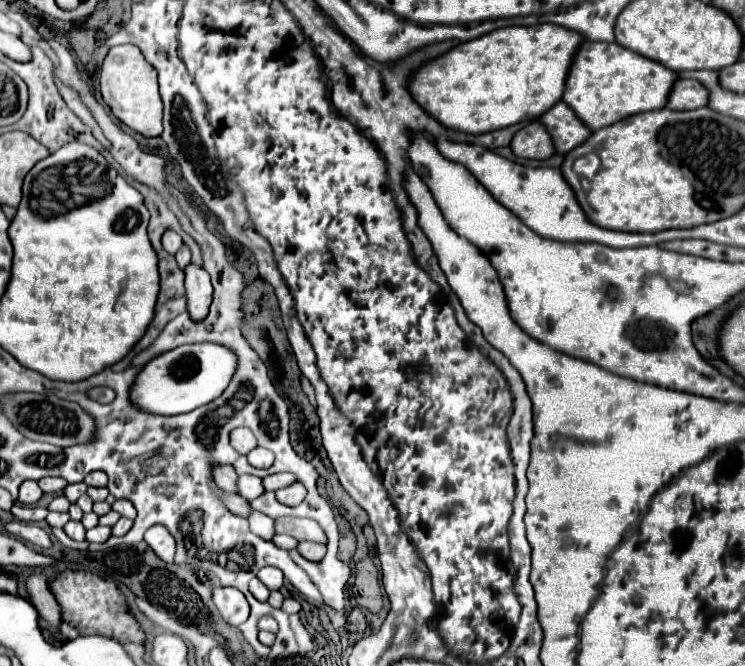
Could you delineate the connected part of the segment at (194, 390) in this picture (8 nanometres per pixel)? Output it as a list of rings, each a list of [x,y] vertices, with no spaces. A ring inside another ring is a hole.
[[[199,342],[189,346],[179,346],[169,352],[163,352],[155,356],[135,378],[131,400],[135,406],[143,408],[151,414],[163,414],[163,416],[175,416],[191,412],[203,404],[209,404],[211,400],[219,398],[227,384],[231,382],[231,376],[235,374],[237,356],[231,352],[231,348],[215,342]]]

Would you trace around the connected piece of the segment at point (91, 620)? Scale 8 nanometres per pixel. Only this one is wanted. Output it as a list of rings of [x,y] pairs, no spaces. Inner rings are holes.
[[[63,572],[51,582],[49,588],[55,594],[57,604],[61,606],[63,620],[75,624],[83,636],[101,634],[107,638],[131,640],[131,642],[143,644],[145,636],[143,636],[139,624],[135,622],[135,618],[129,614],[129,610],[125,606],[125,598],[119,592],[115,582],[107,582],[89,572]]]

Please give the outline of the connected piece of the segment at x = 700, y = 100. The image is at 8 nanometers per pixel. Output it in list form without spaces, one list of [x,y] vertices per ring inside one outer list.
[[[679,80],[675,82],[667,108],[671,110],[695,110],[707,106],[709,90],[699,80]]]

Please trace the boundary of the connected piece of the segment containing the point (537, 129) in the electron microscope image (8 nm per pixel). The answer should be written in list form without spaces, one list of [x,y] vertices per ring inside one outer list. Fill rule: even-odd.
[[[539,120],[527,124],[515,134],[511,150],[521,158],[531,158],[531,160],[547,160],[555,154],[553,140],[547,128]]]

